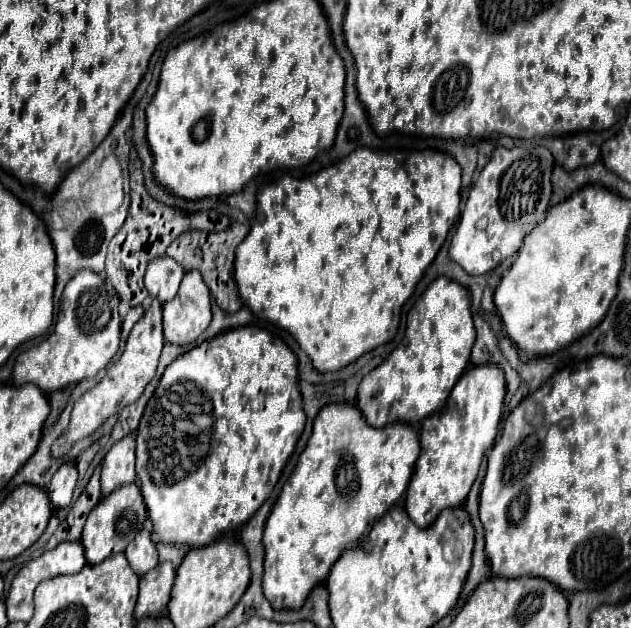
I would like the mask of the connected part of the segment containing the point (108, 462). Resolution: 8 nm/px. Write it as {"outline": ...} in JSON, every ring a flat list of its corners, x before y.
{"outline":[[126,435,124,439,116,441,112,449,106,453,102,463,102,475,100,475,102,495,110,495,116,487,136,481,136,471,134,471,136,441,134,439,136,439,134,435]]}

